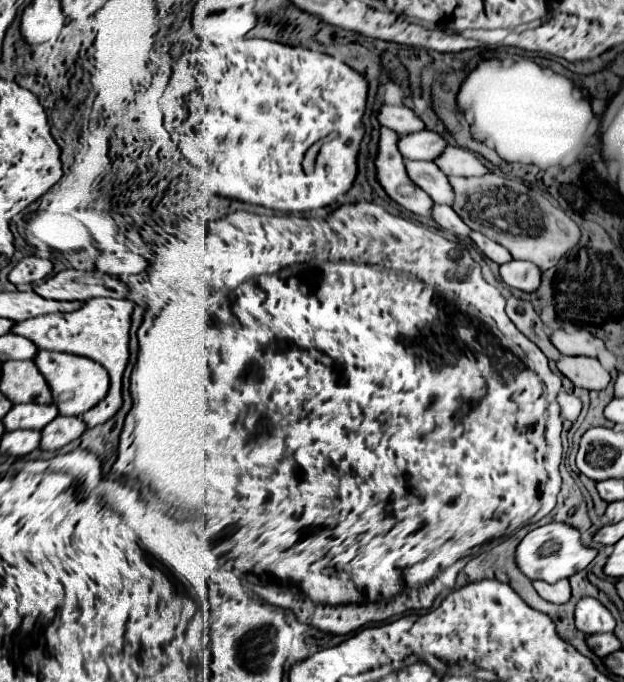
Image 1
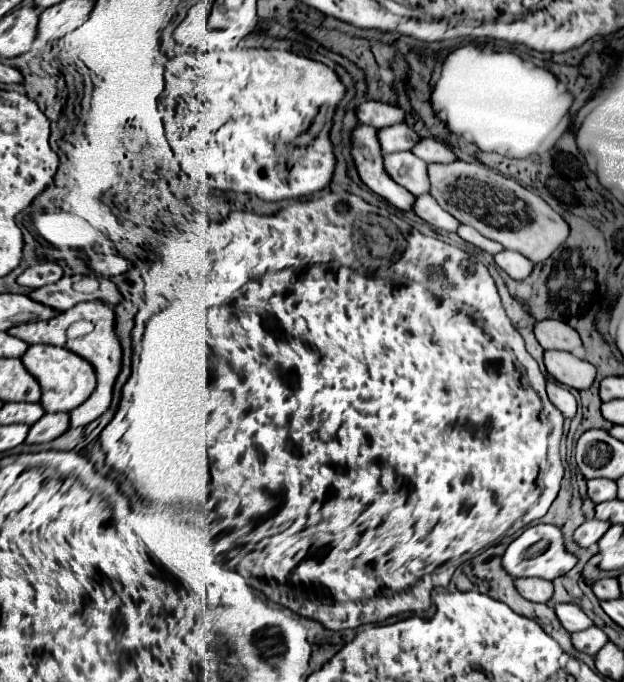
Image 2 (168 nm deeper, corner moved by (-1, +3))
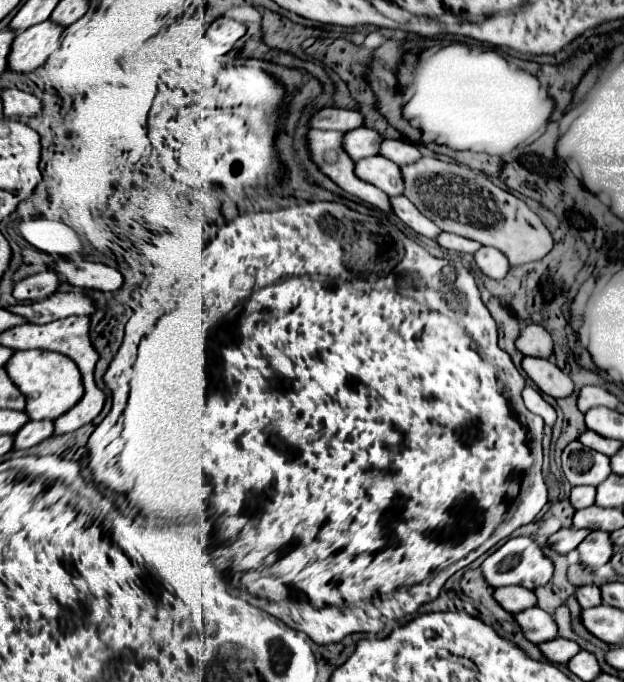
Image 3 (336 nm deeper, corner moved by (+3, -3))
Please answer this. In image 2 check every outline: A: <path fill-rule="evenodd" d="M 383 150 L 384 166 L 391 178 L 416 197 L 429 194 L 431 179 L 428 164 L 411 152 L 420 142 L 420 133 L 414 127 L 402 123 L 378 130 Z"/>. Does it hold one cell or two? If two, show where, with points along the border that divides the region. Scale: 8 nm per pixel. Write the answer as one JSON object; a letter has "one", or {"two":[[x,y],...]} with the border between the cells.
{"A":{"two":[[410,151],[395,151],[383,155]]}}

